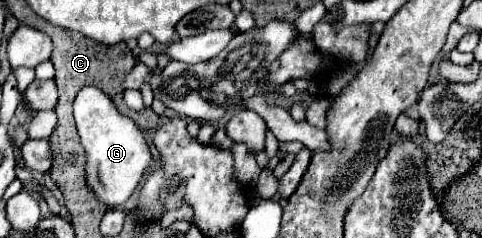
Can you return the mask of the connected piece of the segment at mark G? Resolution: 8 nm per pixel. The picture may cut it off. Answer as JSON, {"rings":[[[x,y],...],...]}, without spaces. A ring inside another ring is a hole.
{"rings":[[[85,86],[79,90],[73,102],[73,114],[81,136],[81,144],[85,146],[87,152],[85,172],[87,172],[89,188],[97,194],[101,202],[105,202],[111,208],[125,204],[139,186],[147,168],[151,168],[153,164],[143,132],[131,118],[123,116],[115,108],[113,100],[103,90],[95,86],[89,88]]]}

